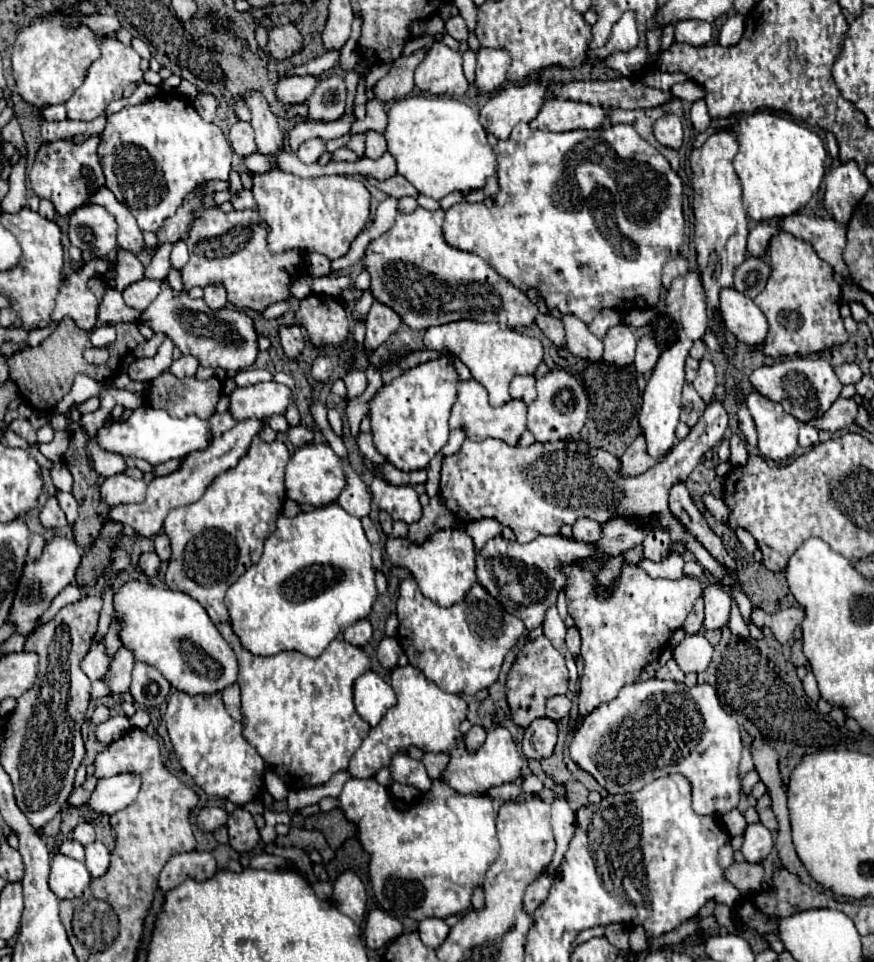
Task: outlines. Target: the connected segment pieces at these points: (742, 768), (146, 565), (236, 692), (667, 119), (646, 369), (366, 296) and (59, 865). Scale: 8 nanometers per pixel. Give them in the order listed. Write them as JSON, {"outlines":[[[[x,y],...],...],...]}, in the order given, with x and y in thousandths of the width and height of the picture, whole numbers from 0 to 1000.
{"outlines":[[[[851,779],[849,781],[849,789],[847,789],[847,795],[844,795],[844,808],[847,810],[851,810],[851,806],[856,804],[856,801],[860,801],[863,799],[863,791],[860,791],[860,785],[858,785],[858,781],[856,779]]],[[[162,575],[160,581],[158,581],[158,589],[162,591],[162,596],[165,596],[169,602],[174,602],[174,600],[178,600],[181,594],[183,594],[183,581],[181,581],[178,575]]],[[[265,710],[256,716],[256,733],[259,733],[259,739],[263,741],[265,747],[275,749],[277,747],[277,741],[275,741],[275,716],[272,716],[272,710]]],[[[760,120],[746,130],[746,138],[760,153],[778,155],[780,151],[780,128],[773,120]]],[[[735,350],[730,354],[725,381],[730,384],[730,388],[744,388],[748,384],[748,379],[751,379],[753,371],[755,371],[755,363],[751,361],[751,354],[746,350]]],[[[419,300],[414,305],[414,309],[407,313],[407,319],[405,319],[405,332],[416,332],[421,327],[421,321],[423,317],[428,315],[428,307],[426,307],[426,300]]],[[[64,887],[59,893],[57,905],[57,924],[66,935],[85,935],[92,932],[94,926],[103,920],[105,912],[94,895]]]]}

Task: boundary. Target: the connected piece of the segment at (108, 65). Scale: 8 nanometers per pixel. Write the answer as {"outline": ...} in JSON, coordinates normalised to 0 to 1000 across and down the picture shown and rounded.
{"outline":[[[117,38],[117,43],[114,43],[114,59],[101,70],[92,93],[87,93],[85,99],[76,105],[78,124],[85,124],[85,126],[105,126],[105,124],[110,124],[112,120],[117,120],[121,115],[121,111],[130,103],[140,101],[142,93],[149,86],[158,86],[160,82],[162,82],[160,57],[149,47],[142,47],[135,41]]]}

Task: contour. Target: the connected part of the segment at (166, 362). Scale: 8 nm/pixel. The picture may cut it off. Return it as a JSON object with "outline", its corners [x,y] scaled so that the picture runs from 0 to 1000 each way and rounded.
{"outline":[[[190,350],[188,357],[181,361],[181,367],[172,373],[156,373],[146,379],[146,390],[156,396],[172,396],[178,394],[185,386],[190,386],[197,377],[197,363],[199,357]]]}

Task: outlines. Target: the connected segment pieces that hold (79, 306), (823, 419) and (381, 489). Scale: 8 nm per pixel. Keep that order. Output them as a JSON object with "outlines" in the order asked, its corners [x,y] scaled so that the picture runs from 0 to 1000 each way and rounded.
{"outlines":[[[[111,269],[100,273],[92,284],[78,286],[73,290],[73,298],[69,302],[69,307],[64,309],[64,319],[59,325],[59,336],[53,342],[37,342],[32,346],[30,357],[34,361],[48,357],[62,342],[64,336],[71,330],[82,330],[87,334],[89,340],[103,344],[110,340],[110,325],[112,325],[112,313],[108,309],[108,305],[98,298],[102,290],[109,287],[118,286],[121,283],[121,271]]],[[[959,413],[959,415],[952,419],[952,423],[950,423],[943,431],[931,433],[931,436],[927,436],[924,440],[931,442],[934,446],[943,446],[943,448],[952,448],[952,450],[954,450],[954,448],[961,448],[961,446],[973,444],[973,442],[977,440],[977,436],[979,436],[979,425],[982,425],[979,417]]],[[[428,496],[423,510],[428,523],[437,531],[442,531],[449,537],[449,542],[462,542],[469,546],[483,537],[483,525],[471,504],[453,506],[442,502],[437,496]]]]}

